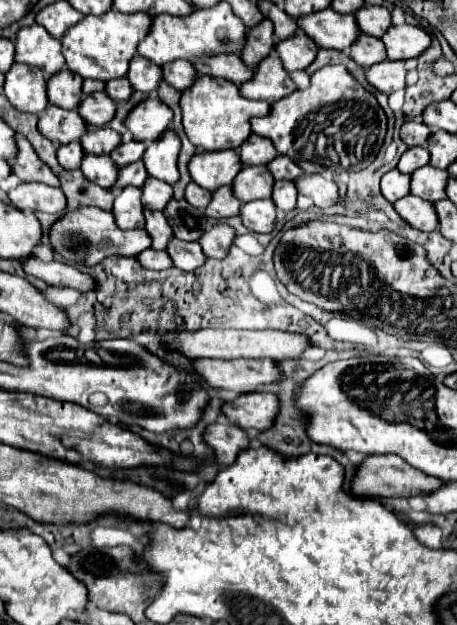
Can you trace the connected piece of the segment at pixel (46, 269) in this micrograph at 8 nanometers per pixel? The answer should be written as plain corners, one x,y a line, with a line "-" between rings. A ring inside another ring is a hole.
29,257
27,261
23,261
23,269
25,269
25,273
43,279
49,285
71,287
71,289
77,289
77,291
83,291
83,293
93,291
95,285
97,285
93,277
89,277
87,273
79,271
77,267
67,265
67,263
61,263
61,261
43,263
37,257

